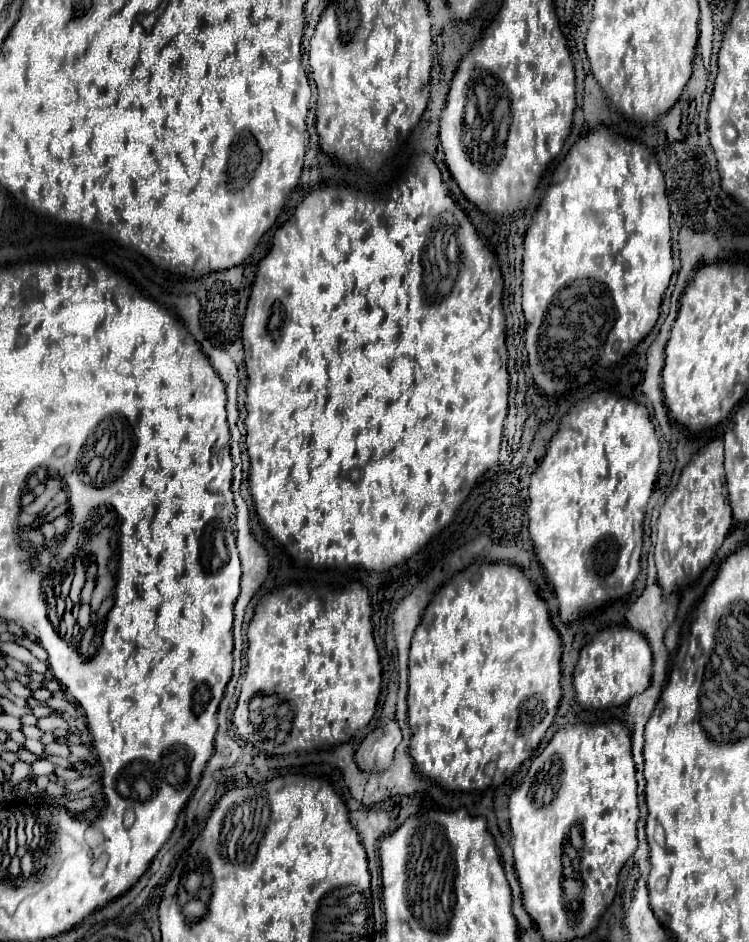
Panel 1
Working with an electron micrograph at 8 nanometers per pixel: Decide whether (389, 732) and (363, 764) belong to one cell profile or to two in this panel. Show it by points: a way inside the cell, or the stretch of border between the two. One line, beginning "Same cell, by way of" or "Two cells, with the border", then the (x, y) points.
Same cell, by way of (376, 746)

